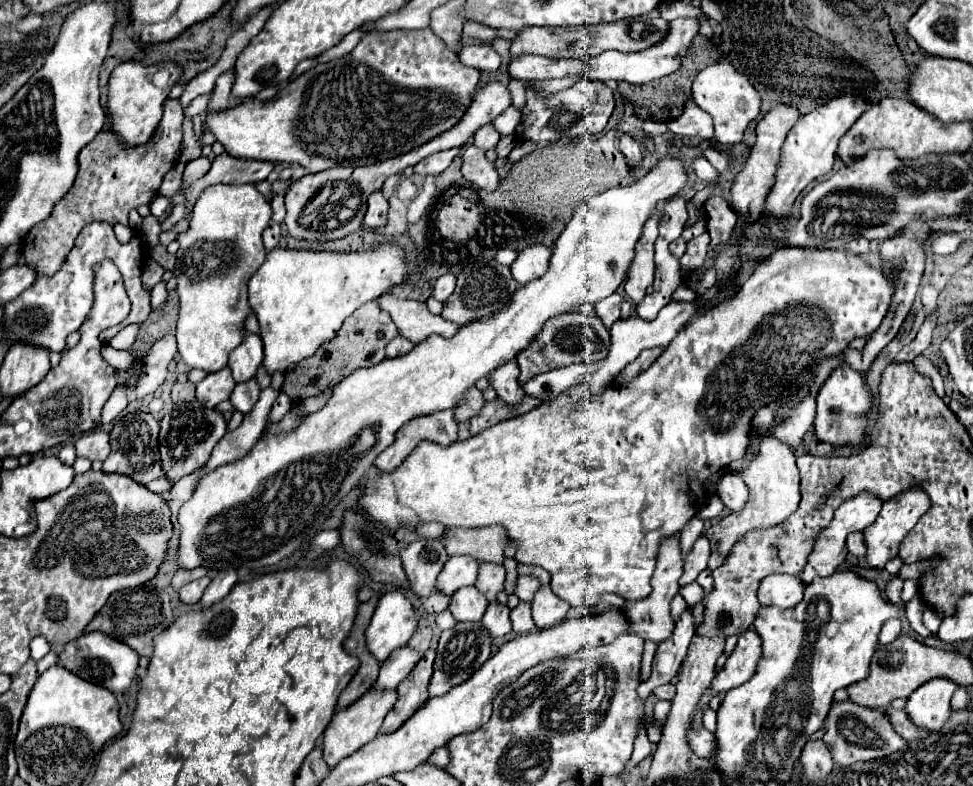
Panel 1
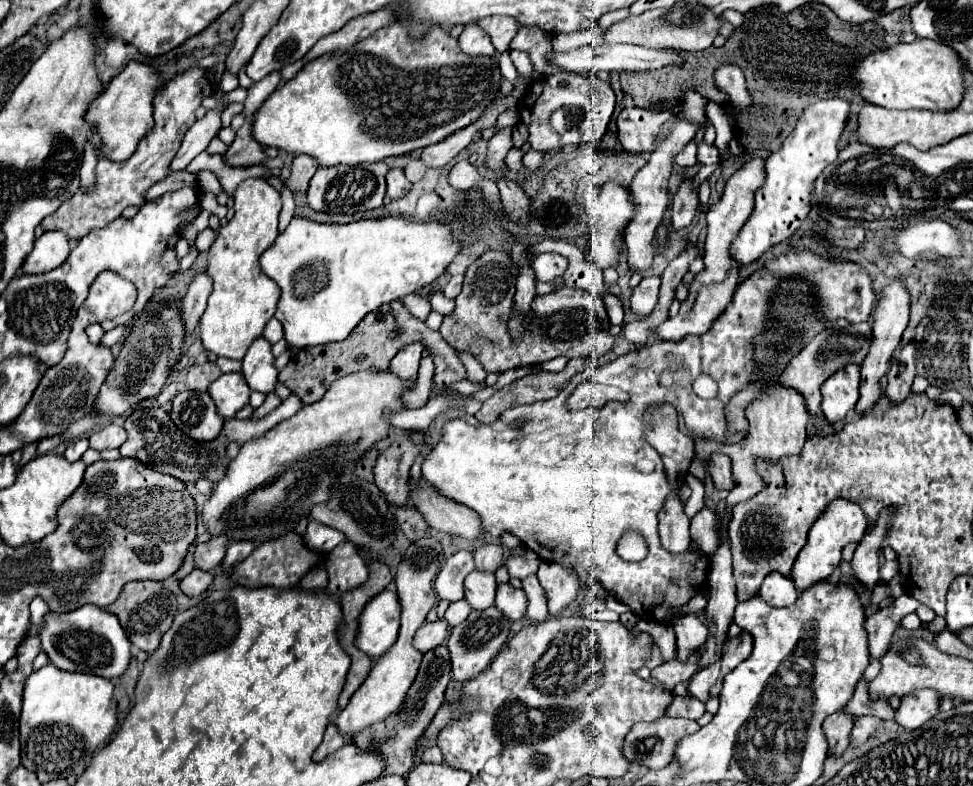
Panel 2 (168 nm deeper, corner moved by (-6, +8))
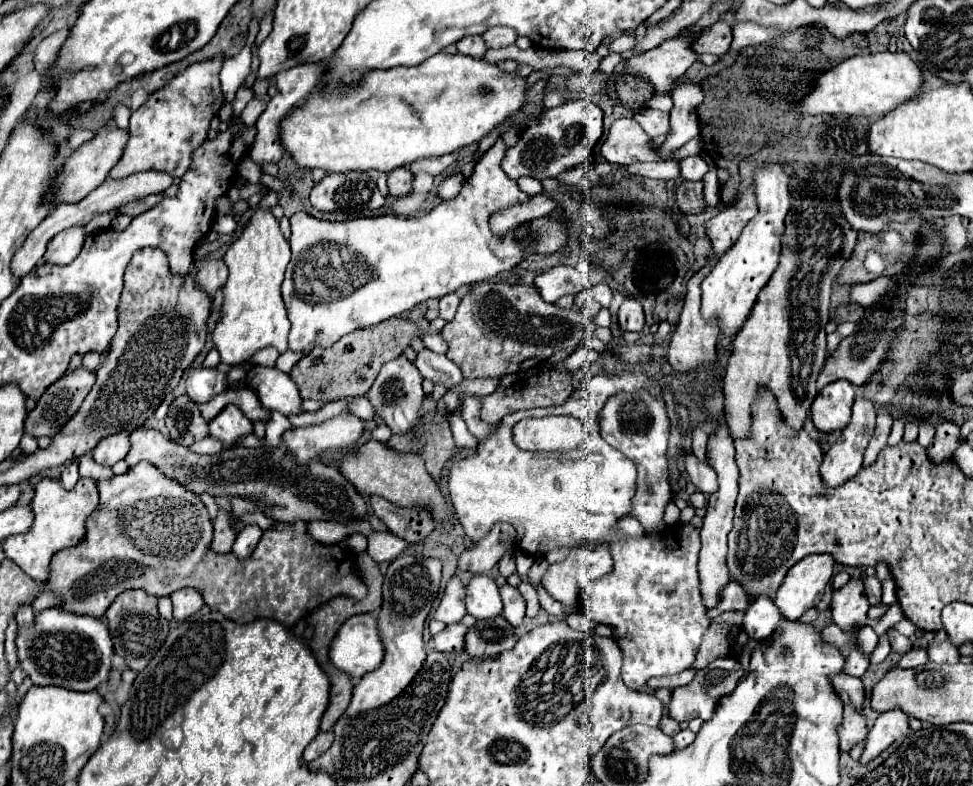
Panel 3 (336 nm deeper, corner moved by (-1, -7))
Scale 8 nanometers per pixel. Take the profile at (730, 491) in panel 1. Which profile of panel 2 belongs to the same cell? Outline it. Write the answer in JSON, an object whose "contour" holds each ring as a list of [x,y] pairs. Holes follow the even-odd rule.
{"contour":[[[713,452],[709,456],[707,470],[709,470],[717,490],[729,492],[729,488],[733,488],[733,476],[731,476],[731,460],[729,460],[729,456],[725,456],[721,452]]]}

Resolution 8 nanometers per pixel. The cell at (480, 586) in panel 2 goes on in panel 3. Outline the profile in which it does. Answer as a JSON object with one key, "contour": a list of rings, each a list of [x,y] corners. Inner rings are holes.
{"contour":[[[474,575],[466,585],[466,611],[476,619],[492,619],[500,615],[502,601],[498,587],[488,575]]]}

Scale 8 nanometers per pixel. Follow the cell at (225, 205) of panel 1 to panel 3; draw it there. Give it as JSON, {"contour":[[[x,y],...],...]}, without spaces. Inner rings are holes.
{"contour":[[[268,207],[254,209],[242,235],[230,245],[224,255],[224,263],[230,275],[222,289],[224,301],[220,319],[212,331],[214,349],[220,353],[222,363],[246,363],[258,349],[266,345],[274,345],[280,354],[288,351],[290,321],[286,317],[284,301],[280,295],[280,283],[284,279],[288,261],[290,245],[278,227],[278,219]]]}

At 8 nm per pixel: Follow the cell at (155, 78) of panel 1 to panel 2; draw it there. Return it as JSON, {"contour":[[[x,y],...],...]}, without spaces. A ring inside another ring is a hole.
{"contour":[[[129,62],[125,70],[107,84],[101,96],[93,100],[85,114],[85,120],[93,124],[93,134],[97,134],[101,146],[99,150],[105,158],[121,162],[135,152],[143,134],[149,132],[149,128],[153,126],[153,96],[157,94],[157,90],[161,90],[163,84],[165,80],[151,66]]]}

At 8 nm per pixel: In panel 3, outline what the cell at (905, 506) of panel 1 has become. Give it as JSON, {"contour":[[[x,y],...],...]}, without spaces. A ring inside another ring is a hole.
{"contour":[[[850,579],[844,587],[834,591],[832,617],[838,627],[850,629],[852,625],[878,625],[866,617],[870,605],[864,595],[862,579]]]}

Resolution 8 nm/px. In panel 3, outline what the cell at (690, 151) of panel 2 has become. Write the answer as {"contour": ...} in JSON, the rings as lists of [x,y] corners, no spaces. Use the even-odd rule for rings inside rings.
{"contour":[[[678,159],[672,161],[656,161],[656,163],[632,163],[628,167],[630,175],[650,177],[650,179],[678,179],[680,177],[680,163]]]}

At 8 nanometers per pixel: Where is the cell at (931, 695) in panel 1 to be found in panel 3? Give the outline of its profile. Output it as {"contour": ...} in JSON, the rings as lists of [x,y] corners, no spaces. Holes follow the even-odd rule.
{"contour":[[[896,709],[896,711],[882,713],[876,719],[876,723],[874,723],[870,735],[868,735],[868,743],[866,743],[866,749],[864,749],[862,757],[860,757],[860,761],[866,763],[866,761],[874,759],[888,745],[892,745],[900,737],[906,737],[910,731],[912,731],[910,729],[910,717],[904,715],[904,711]]]}

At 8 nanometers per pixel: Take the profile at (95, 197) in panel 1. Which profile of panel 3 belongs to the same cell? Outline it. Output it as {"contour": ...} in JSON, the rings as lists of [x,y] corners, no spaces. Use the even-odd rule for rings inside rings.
{"contour":[[[222,57],[190,65],[186,71],[176,75],[166,87],[154,91],[150,99],[138,107],[130,117],[130,141],[126,143],[122,159],[110,171],[112,179],[126,179],[132,173],[142,171],[168,171],[174,177],[182,177],[190,163],[192,151],[208,135],[210,119],[224,105],[218,73]]]}

